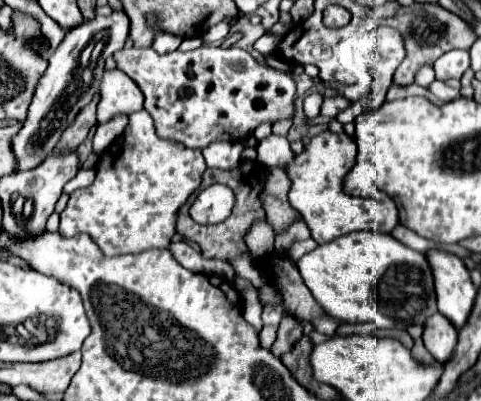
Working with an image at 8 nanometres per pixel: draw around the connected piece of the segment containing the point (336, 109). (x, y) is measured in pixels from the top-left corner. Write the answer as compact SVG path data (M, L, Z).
M327 97L321 105L321 115L327 117L335 117L337 113L341 113L345 107L349 107L349 101L345 97Z

